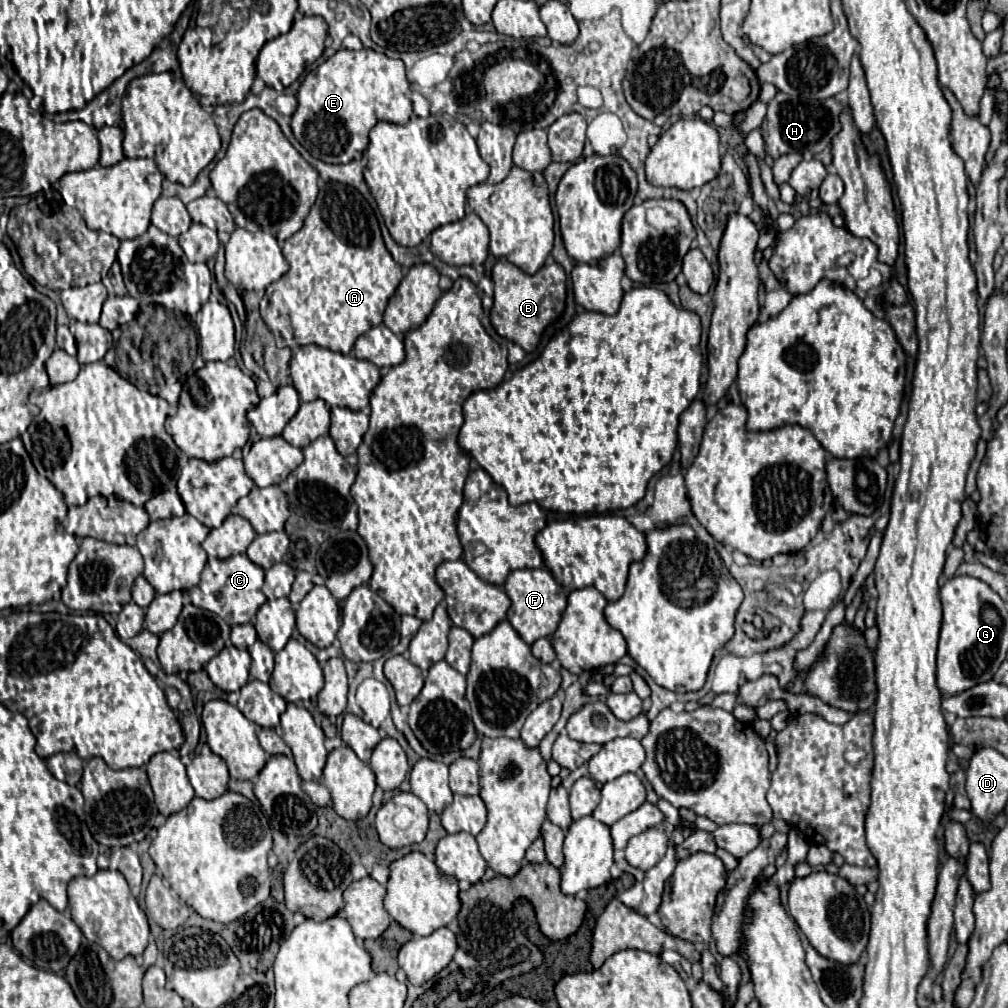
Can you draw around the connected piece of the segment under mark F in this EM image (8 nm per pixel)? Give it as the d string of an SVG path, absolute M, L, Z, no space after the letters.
M547 568L513 570L513 572L509 572L503 588L505 588L507 596L511 598L511 608L507 612L507 620L511 622L511 626L517 630L517 634L527 644L533 644L539 638L547 638L557 630L557 626L563 618L565 606L567 606L567 594Z

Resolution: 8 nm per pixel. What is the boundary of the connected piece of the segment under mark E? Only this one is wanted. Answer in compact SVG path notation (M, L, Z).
M341 48L327 62L311 70L297 92L297 100L299 100L299 106L291 120L293 134L299 140L299 144L309 150L313 158L319 158L327 164L347 164L351 160L361 160L369 144L369 132L377 122L385 120L393 124L407 124L409 118L413 116L411 86L405 78L403 62L387 58L385 54L379 54L367 48L357 52Z

